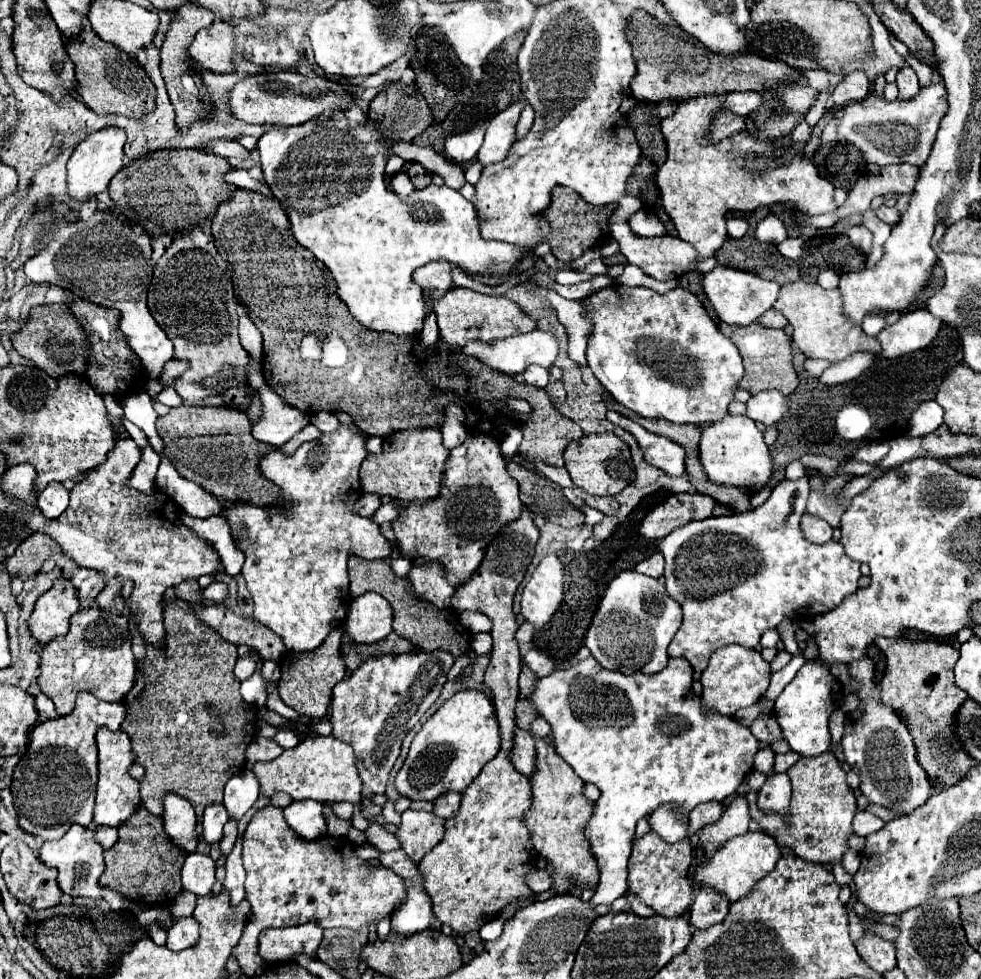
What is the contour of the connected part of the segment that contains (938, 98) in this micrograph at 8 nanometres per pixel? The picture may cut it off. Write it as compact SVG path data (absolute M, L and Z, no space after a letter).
M933 82L919 90L919 94L911 100L885 100L881 94L869 94L865 102L853 102L847 106L847 116L837 116L837 132L853 142L867 164L891 166L891 164L913 164L923 166L937 128L939 120L945 116L945 86L941 82Z

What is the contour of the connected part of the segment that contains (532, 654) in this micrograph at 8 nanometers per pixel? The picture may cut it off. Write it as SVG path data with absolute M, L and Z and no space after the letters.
M535 648L527 650L527 654L521 656L521 664L527 666L529 670L533 670L539 678L551 674L553 668L555 668L555 664L553 664L553 662L551 662L543 652L539 652L539 650L535 650Z

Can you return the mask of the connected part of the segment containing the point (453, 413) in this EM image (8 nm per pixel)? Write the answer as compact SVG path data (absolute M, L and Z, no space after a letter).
M455 402L447 404L447 422L441 424L441 432L443 432L443 444L449 450L467 440L469 430L467 430L467 420L463 420L463 406Z

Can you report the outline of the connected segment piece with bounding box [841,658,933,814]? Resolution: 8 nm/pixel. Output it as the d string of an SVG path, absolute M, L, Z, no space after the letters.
M871 658L857 660L857 662L849 664L849 672L859 682L857 694L863 698L863 706L859 710L851 712L849 720L847 720L845 734L841 738L845 760L853 768L853 772L861 778L861 794L865 794L871 804L879 804L879 806L883 806L887 810L901 812L901 814L911 814L913 810L923 806L931 798L931 794L933 794L929 776L917 762L913 738L907 732L907 728L901 724L901 718L889 706L881 706L879 704L879 692L877 692L877 686L873 682L873 662L871 662Z

